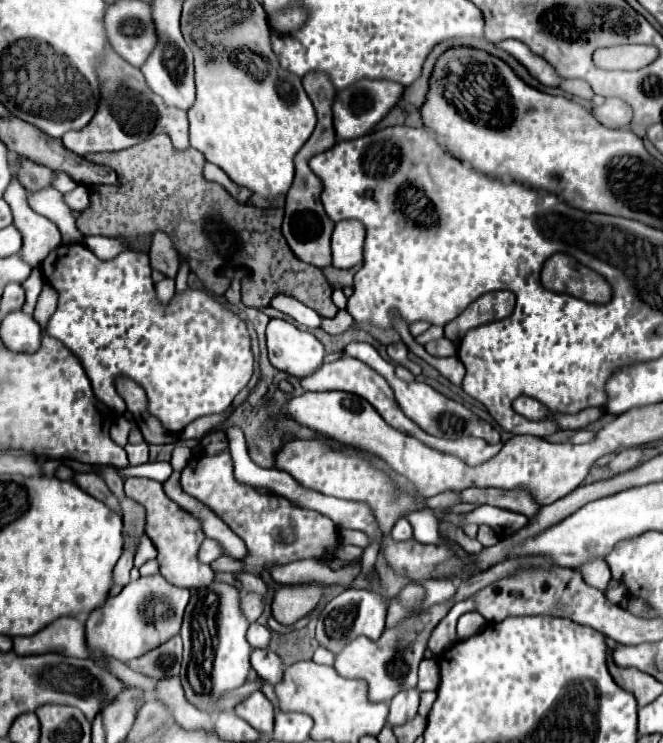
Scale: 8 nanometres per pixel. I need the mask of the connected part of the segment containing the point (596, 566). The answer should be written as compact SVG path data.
M591 561L591 563L587 563L585 567L581 567L581 575L583 575L587 585L591 585L591 587L603 591L603 593L605 593L607 583L611 581L611 571L609 571L605 561Z

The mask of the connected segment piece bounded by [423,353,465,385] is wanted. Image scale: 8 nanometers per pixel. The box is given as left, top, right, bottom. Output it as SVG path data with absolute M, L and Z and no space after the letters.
M423 355L423 359L433 365L443 377L447 377L453 385L461 385L463 377L465 377L465 367L463 363L457 359L457 357L445 357L445 359L439 359L439 357L431 357L431 355Z

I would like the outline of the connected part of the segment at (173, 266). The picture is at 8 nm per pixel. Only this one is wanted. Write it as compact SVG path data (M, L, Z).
M163 231L153 233L153 245L149 251L149 259L151 259L151 267L161 271L163 275L167 275L167 277L177 275L179 257L177 257L177 251L175 251L171 239Z

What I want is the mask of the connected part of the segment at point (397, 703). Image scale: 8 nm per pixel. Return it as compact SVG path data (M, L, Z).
M411 689L411 691L399 691L391 705L389 705L389 719L387 723L391 727L403 725L407 721L411 721L417 715L417 707L419 707L419 691Z

